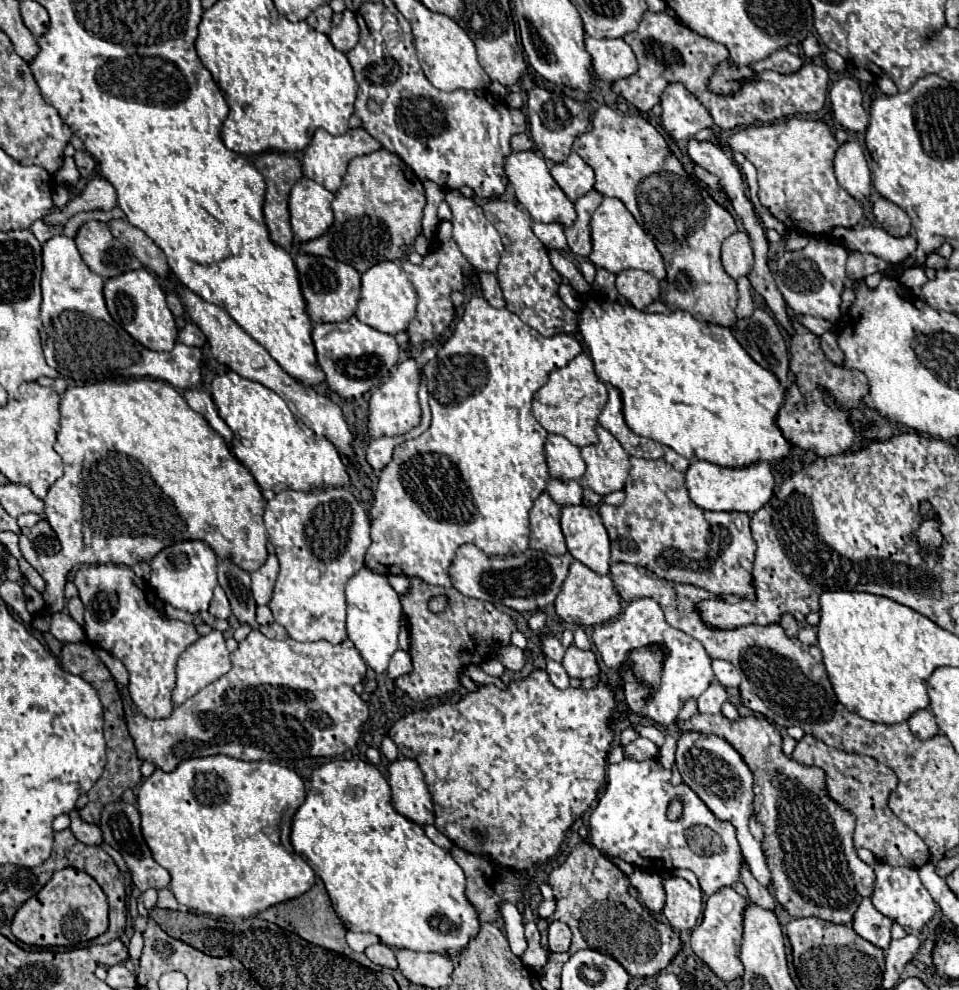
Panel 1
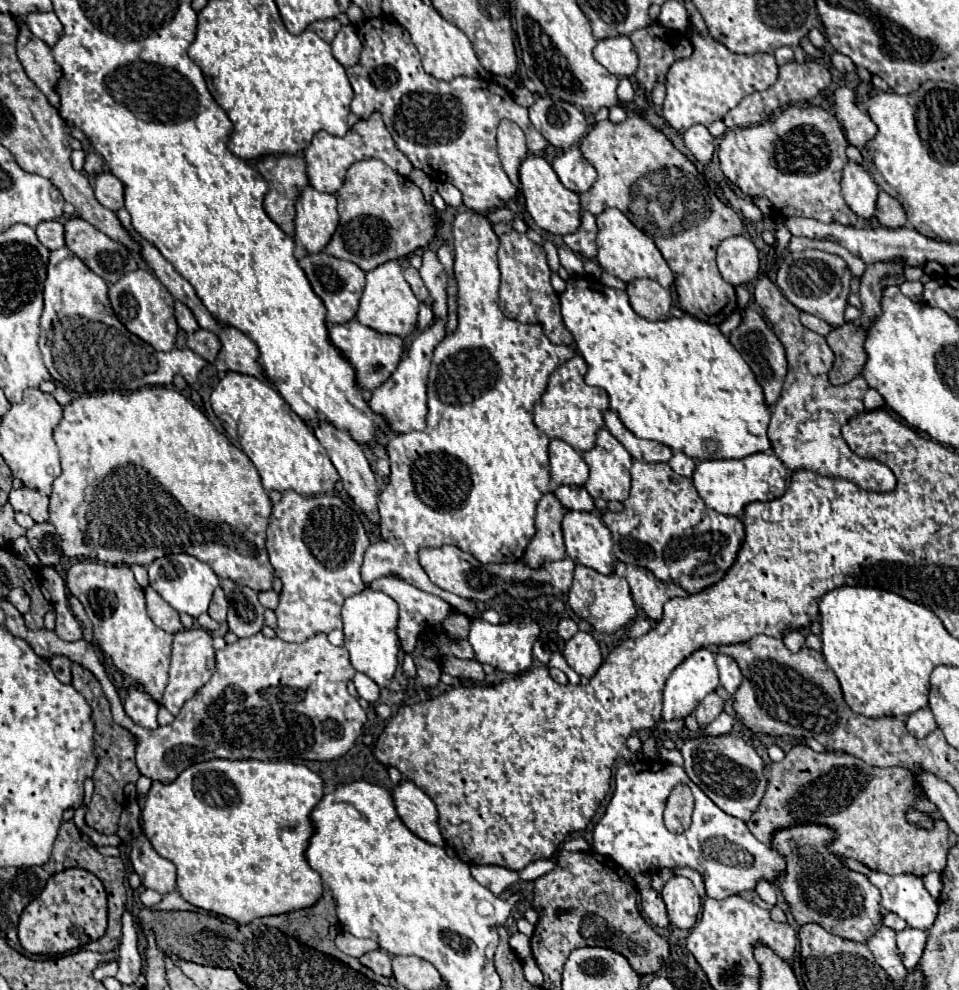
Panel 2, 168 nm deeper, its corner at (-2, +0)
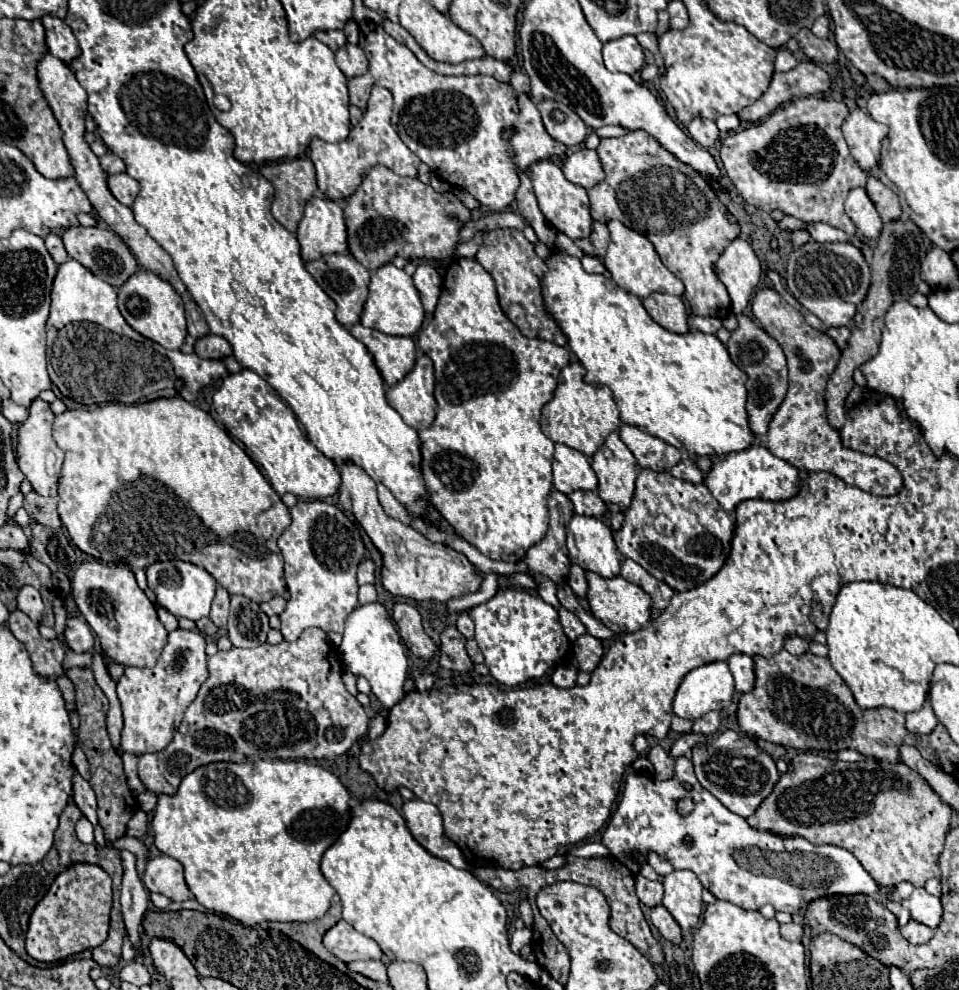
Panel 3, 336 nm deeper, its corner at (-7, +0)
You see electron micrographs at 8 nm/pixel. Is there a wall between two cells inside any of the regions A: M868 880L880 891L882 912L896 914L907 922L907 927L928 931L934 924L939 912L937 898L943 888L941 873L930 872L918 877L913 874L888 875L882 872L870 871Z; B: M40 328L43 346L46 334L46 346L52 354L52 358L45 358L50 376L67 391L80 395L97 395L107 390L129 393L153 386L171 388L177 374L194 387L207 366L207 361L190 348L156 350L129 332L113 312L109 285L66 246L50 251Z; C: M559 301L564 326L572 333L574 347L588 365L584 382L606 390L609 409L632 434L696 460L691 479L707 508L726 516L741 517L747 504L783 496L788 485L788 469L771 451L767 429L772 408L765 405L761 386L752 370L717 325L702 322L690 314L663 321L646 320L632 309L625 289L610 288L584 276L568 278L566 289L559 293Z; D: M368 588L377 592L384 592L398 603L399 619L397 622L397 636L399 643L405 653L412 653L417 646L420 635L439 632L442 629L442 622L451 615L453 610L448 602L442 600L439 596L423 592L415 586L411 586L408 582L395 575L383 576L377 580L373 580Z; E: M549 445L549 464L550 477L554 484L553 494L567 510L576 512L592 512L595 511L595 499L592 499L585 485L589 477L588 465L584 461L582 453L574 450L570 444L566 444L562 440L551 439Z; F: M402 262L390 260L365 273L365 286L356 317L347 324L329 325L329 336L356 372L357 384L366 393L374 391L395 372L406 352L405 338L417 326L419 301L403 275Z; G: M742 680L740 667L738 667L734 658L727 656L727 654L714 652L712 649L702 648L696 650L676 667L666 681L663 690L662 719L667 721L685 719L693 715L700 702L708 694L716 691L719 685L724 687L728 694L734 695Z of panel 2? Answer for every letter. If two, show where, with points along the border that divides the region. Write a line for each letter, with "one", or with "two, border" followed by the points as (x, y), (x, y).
A: two, border (922, 877), (925, 889), (936, 899)
B: one
C: two, border (770, 451), (756, 451), (738, 458), (713, 458), (697, 462)
D: one
E: two, border (554, 486), (560, 484), (584, 486)
F: two, border (354, 319), (377, 331), (399, 335), (403, 339)
G: two, border (715, 652), (714, 660), (720, 684)

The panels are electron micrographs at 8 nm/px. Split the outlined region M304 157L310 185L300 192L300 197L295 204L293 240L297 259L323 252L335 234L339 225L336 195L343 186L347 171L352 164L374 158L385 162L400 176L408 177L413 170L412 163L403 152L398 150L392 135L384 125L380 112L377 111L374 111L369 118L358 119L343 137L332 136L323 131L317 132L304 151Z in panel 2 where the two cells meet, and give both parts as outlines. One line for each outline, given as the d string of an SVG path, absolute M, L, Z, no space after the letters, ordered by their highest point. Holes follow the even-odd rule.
M374 111L369 118L358 119L349 127L348 133L343 137L332 136L323 131L317 132L304 151L304 157L310 185L318 192L335 196L343 186L350 166L356 162L361 162L361 160L369 160L370 158L380 160L385 162L394 172L404 177L408 177L413 170L412 163L403 152L398 150L392 135L384 125L380 112L377 111Z
M307 185L295 204L294 225L295 258L323 252L339 225L337 197Z

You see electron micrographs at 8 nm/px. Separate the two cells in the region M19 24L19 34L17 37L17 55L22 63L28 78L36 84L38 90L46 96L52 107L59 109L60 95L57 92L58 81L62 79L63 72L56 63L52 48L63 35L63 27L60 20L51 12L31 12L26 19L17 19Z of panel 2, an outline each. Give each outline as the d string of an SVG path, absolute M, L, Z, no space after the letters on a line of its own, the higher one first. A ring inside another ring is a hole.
M31 12L24 19L33 36L40 38L49 48L53 48L63 35L60 20L51 12Z
M17 19L17 21L19 24L16 45L18 59L28 78L46 96L50 105L59 109L60 95L58 95L57 86L63 76L62 69L56 63L48 44L33 36L23 19Z

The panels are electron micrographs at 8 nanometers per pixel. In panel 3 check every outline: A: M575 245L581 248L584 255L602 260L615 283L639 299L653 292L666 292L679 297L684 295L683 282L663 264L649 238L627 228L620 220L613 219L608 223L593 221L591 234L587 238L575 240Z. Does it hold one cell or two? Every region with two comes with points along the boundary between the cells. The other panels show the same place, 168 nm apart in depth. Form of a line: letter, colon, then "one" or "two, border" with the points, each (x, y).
A: two, border (606, 223), (609, 239), (602, 259)

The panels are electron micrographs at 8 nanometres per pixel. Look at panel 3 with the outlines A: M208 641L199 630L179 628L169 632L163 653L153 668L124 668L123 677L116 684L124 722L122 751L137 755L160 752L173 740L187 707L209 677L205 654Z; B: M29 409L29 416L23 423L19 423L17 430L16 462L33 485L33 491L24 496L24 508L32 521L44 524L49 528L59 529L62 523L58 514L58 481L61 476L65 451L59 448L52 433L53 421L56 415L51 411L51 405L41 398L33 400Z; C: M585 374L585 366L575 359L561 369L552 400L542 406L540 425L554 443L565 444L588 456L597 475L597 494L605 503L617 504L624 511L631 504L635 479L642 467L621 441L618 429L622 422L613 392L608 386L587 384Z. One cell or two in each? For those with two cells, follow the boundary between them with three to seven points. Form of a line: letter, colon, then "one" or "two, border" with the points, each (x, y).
A: one
B: two, border (33, 491), (45, 496), (57, 497)
C: two, border (617, 431), (611, 431), (589, 458)

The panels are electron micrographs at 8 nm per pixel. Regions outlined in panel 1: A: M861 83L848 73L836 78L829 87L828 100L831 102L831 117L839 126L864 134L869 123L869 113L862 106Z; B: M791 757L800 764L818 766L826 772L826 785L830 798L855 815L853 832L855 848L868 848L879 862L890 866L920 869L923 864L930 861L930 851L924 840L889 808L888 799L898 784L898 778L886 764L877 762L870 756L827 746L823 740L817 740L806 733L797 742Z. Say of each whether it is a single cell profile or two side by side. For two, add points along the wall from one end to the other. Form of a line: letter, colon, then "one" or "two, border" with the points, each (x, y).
A: one
B: one

